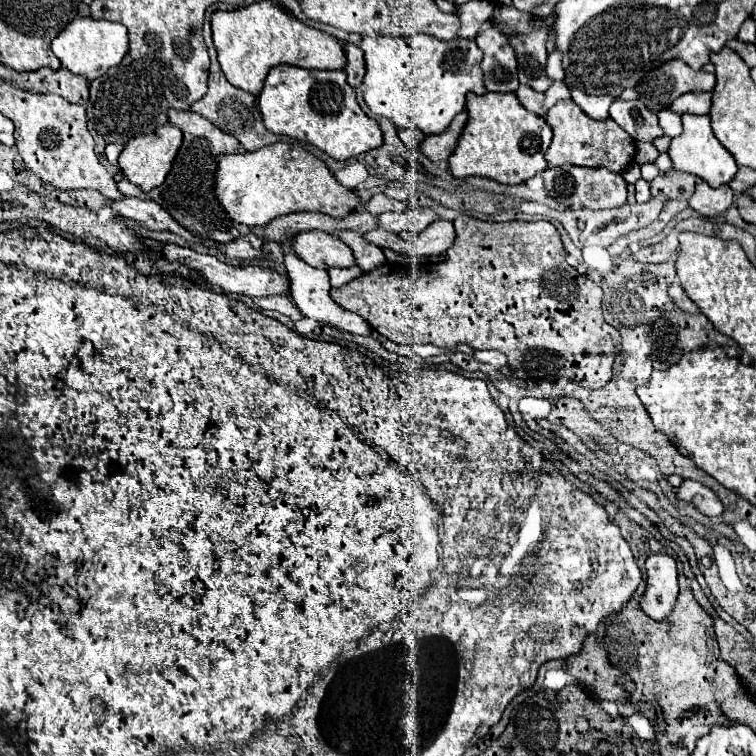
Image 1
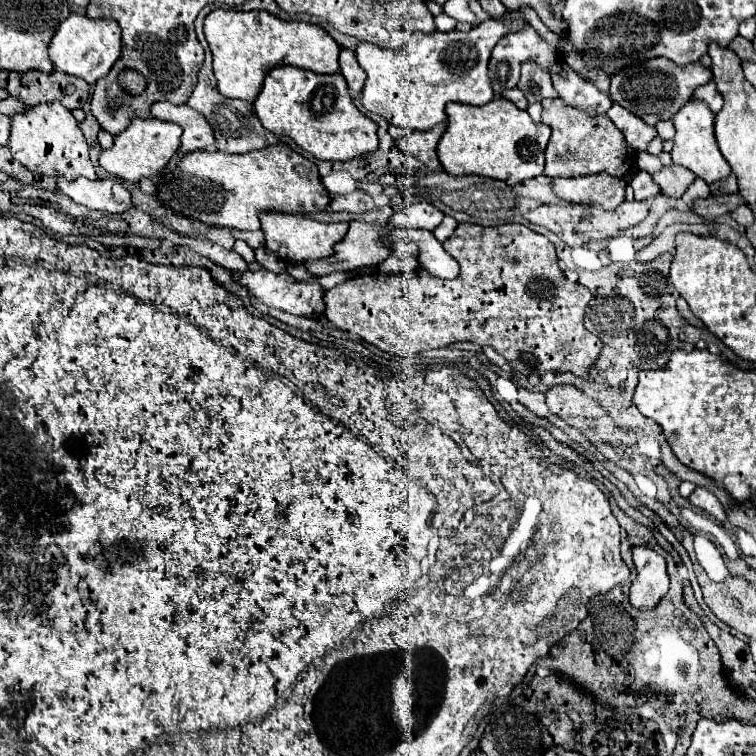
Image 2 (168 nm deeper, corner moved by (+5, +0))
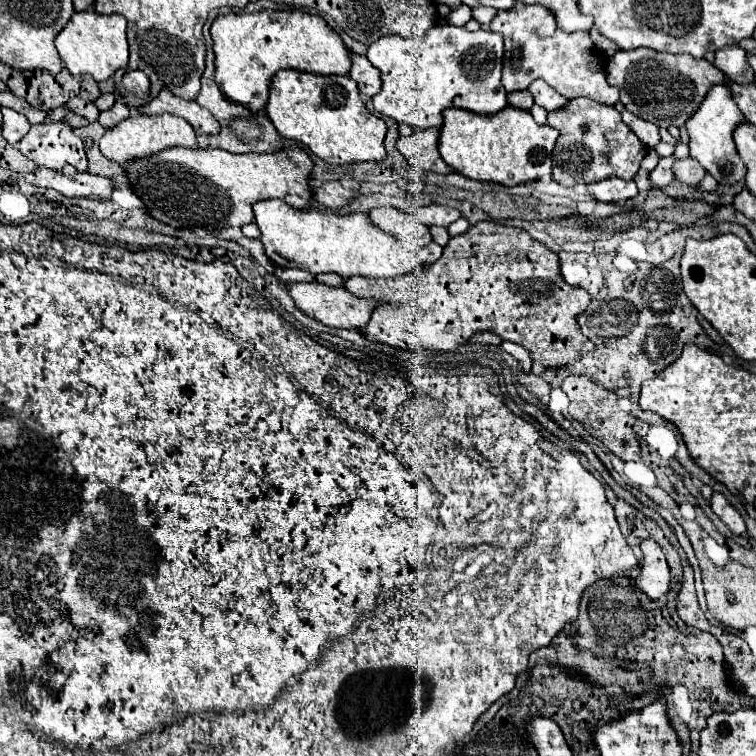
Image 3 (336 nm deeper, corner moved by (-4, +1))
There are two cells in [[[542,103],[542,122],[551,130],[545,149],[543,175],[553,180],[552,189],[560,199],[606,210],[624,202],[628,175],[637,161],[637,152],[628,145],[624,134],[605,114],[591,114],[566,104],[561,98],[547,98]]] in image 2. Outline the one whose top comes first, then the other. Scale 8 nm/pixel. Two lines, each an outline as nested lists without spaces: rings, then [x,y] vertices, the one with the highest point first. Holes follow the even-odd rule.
[[[547,98],[542,103],[542,122],[551,130],[545,149],[543,175],[553,179],[580,177],[608,173],[612,177],[626,178],[632,173],[637,152],[628,145],[624,134],[605,114],[591,114],[566,104],[561,98]]]
[[[596,173],[571,178],[553,179],[552,189],[560,199],[586,206],[600,206],[606,210],[624,202],[628,179]]]

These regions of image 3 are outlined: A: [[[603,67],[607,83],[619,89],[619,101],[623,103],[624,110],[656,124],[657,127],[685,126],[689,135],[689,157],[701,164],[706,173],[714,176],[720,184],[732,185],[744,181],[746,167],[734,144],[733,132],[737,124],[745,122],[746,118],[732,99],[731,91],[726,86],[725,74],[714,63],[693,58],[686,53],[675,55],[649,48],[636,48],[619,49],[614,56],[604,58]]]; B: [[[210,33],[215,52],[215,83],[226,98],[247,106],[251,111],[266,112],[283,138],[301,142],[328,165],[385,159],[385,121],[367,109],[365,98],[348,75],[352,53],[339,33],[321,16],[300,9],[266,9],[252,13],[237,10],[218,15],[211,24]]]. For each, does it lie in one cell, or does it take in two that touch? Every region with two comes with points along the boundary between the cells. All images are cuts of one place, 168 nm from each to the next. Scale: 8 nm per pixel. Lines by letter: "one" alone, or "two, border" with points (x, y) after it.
A: two, border (725, 83), (717, 83), (704, 96), (698, 108), (684, 122), (684, 125)
B: two, border (347, 75), (312, 73), (300, 69), (282, 68), (272, 78), (265, 111)

